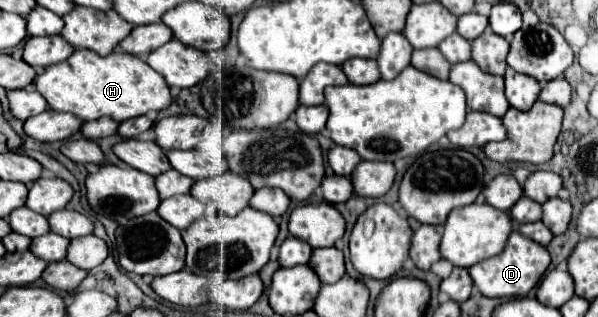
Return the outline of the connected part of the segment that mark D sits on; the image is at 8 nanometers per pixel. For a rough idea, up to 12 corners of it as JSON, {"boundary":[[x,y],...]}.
{"boundary":[[510,233],[502,253],[472,265],[486,297],[526,295],[540,281],[546,247]]}

